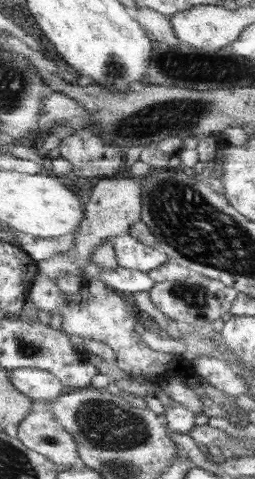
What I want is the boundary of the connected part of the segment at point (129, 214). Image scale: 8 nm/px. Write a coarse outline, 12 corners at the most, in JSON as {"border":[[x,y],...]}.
{"border":[[100,178],[77,246],[38,261],[56,280],[82,275],[94,249],[142,221],[139,178]]}

